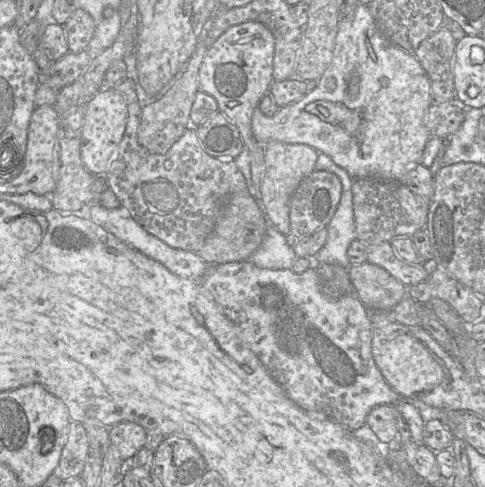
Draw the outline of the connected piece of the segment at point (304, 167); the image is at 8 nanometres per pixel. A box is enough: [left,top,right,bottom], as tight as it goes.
[261,141,319,235]

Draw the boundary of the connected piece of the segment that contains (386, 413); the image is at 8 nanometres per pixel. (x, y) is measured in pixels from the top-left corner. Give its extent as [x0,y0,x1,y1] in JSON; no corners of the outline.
[366,405,398,448]

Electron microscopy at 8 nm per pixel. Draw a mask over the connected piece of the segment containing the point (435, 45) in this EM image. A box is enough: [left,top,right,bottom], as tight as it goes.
[414,25,458,102]

